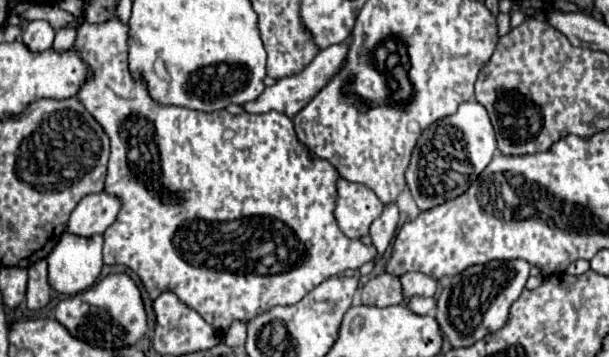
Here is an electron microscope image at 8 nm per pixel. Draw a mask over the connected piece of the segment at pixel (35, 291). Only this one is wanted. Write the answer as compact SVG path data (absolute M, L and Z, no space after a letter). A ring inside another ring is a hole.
M38 260L28 268L28 290L26 290L26 306L30 310L40 310L50 300L50 284L48 284L48 264L46 260Z

